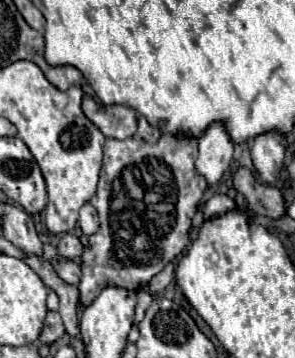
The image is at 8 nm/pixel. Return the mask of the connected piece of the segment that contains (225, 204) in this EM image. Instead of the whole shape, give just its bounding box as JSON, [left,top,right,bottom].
[204,195,236,219]

